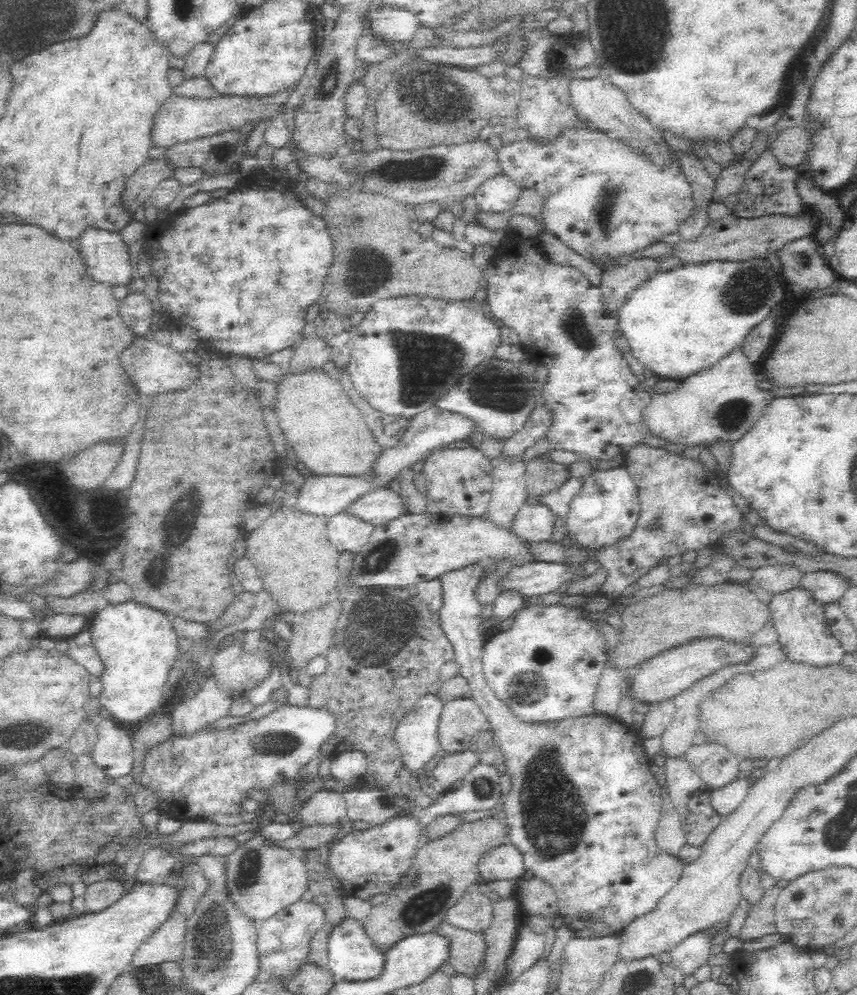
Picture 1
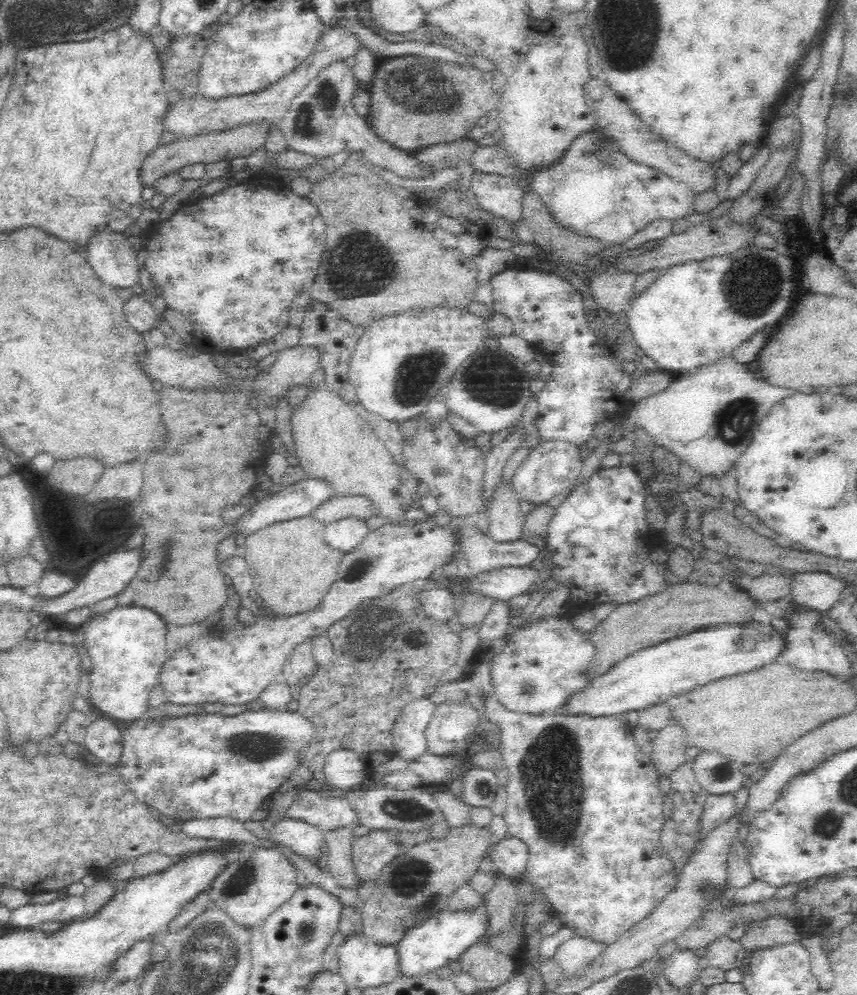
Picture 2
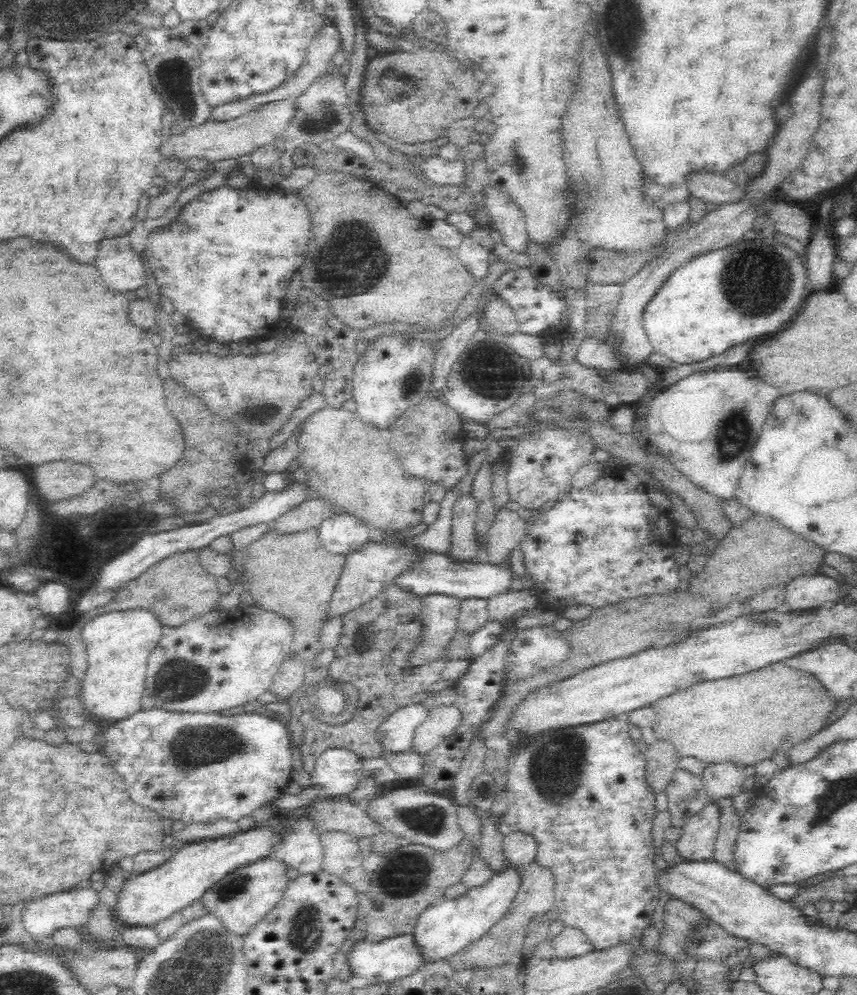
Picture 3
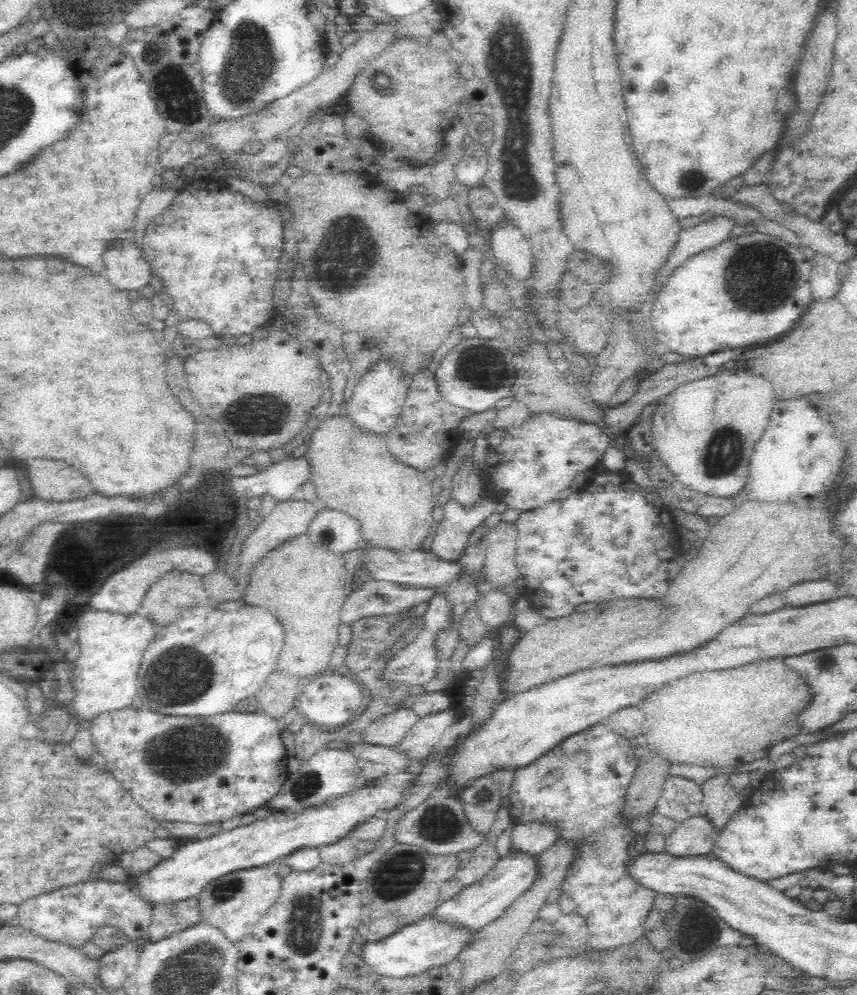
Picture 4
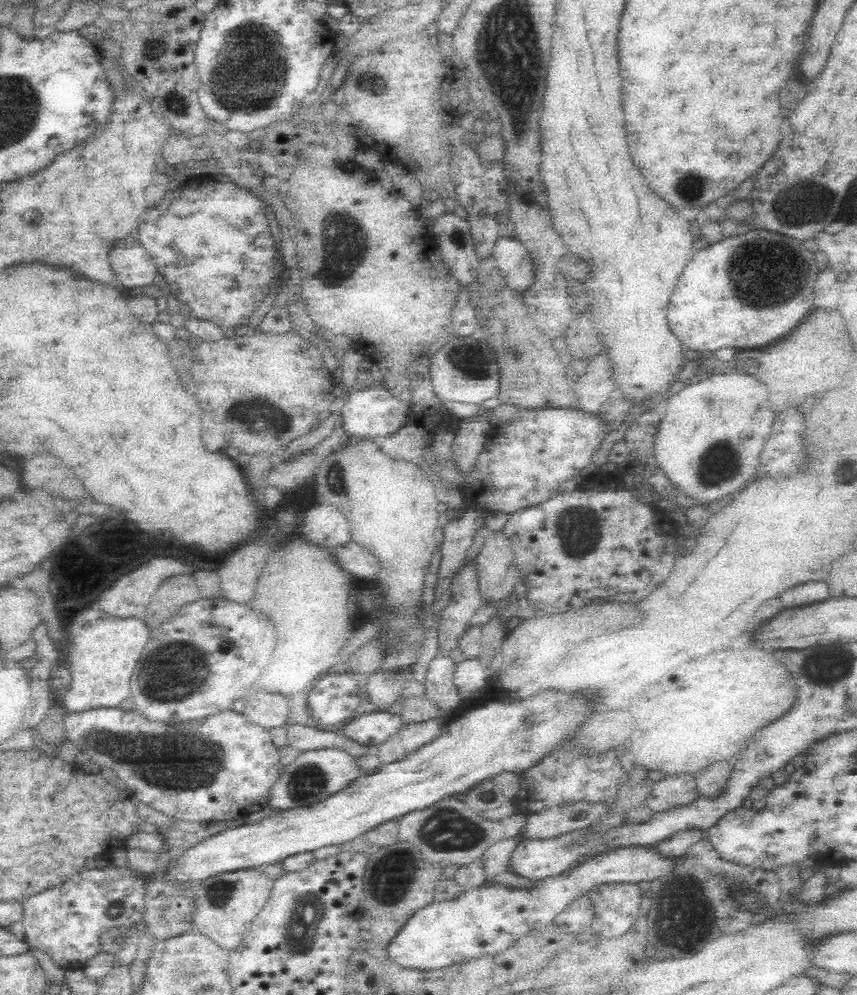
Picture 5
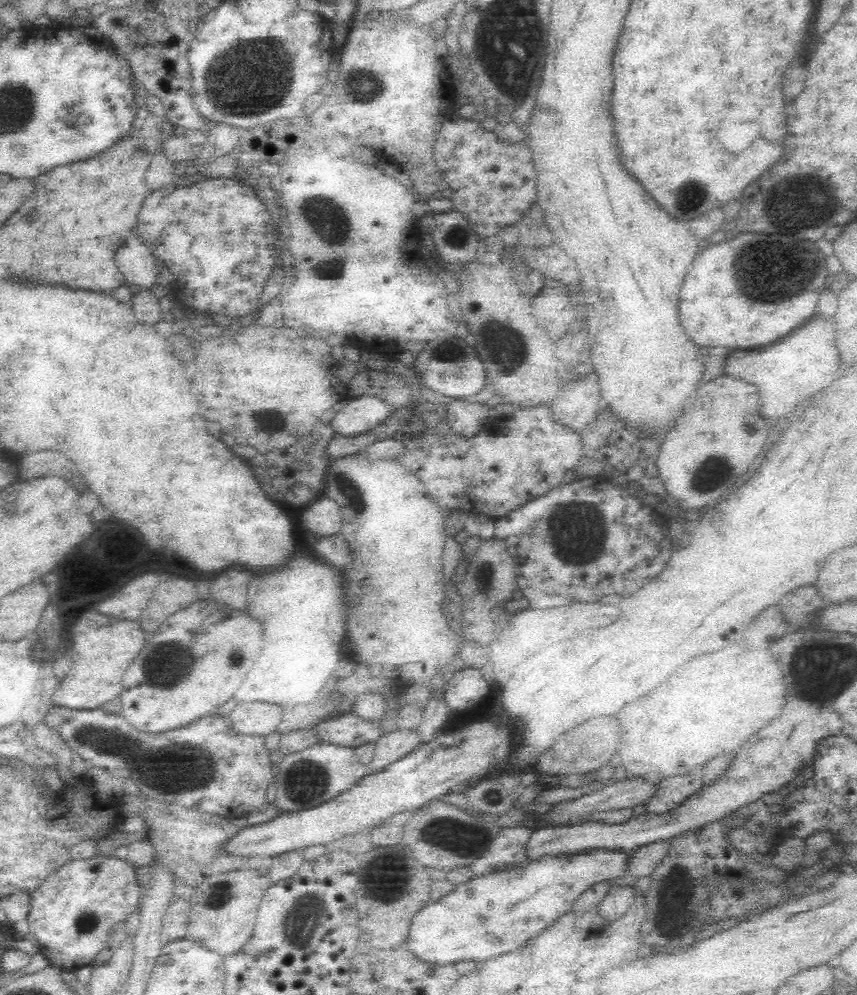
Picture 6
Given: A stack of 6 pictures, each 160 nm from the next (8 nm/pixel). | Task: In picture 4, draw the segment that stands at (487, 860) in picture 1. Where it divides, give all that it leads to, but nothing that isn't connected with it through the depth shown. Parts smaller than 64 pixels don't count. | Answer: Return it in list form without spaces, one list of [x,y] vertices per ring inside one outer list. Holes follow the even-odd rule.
[[[528,820],[515,823],[511,832],[514,848],[524,852],[542,852],[562,838],[563,828],[555,820]]]

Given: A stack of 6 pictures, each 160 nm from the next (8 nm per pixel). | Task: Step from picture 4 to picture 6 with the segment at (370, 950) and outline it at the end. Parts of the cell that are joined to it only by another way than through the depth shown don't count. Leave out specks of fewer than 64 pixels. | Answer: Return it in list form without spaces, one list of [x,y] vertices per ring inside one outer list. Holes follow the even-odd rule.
[[[582,848],[576,852],[527,857],[522,863],[492,870],[480,876],[474,875],[454,885],[438,902],[430,906],[426,904],[414,915],[405,944],[416,956],[440,964],[455,963],[468,967],[490,958],[498,958],[510,950],[516,950],[526,940],[538,936],[545,928],[552,926],[557,918],[573,908],[576,900],[591,896],[610,883],[621,882],[620,874],[627,864],[626,853],[609,848]]]

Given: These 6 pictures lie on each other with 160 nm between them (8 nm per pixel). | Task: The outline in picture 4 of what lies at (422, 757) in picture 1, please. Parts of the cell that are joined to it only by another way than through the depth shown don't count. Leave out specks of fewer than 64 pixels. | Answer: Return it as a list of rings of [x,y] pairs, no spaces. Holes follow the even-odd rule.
[[[408,707],[395,708],[393,712],[370,722],[370,725],[360,732],[360,740],[372,745],[392,747],[398,744],[398,740],[418,720],[418,716],[415,716]]]

